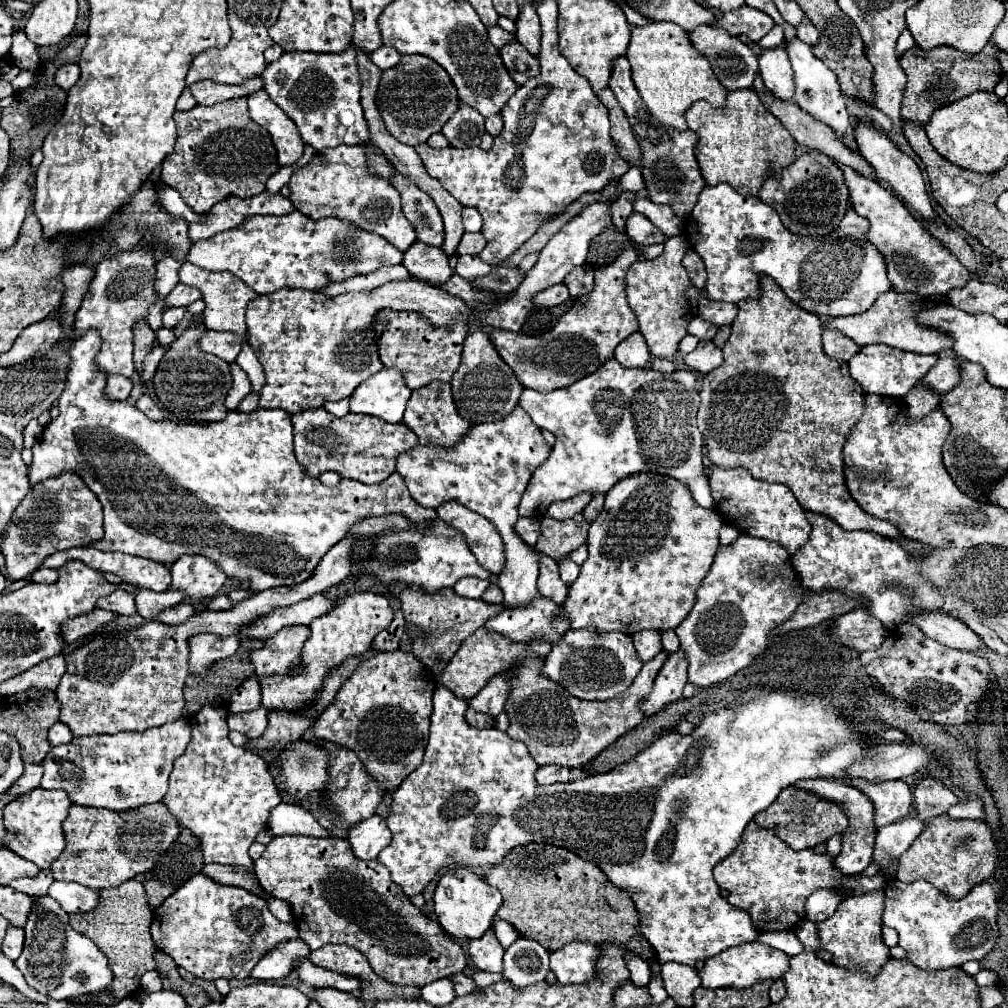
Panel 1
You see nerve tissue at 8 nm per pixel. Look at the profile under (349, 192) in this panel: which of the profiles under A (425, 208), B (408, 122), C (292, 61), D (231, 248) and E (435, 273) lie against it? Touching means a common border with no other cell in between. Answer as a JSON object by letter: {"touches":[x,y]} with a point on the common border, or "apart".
{"A":{"touches":[402,210]},"B":"apart","C":{"touches":[339,145]},"D":{"touches":[352,223]},"E":{"touches":[410,246]}}

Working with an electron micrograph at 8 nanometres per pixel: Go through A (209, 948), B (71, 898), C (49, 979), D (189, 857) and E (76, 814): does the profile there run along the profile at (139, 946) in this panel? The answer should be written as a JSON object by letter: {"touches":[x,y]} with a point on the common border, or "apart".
{"A":{"touches":[150,931]},"B":{"touches":[90,910]},"C":{"touches":[97,946]},"D":{"touches":[147,897]},"E":{"touches":[117,885]}}

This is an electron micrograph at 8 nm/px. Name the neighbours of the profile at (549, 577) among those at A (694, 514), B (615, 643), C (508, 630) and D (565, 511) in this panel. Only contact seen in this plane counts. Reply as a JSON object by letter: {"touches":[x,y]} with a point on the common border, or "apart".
{"A":{"touches":[566,595]},"B":"apart","C":{"touches":[550,599]},"D":"apart"}

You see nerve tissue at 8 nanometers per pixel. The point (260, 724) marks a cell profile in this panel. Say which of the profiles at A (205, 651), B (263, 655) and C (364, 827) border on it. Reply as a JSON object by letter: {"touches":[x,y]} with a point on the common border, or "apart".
{"A":"apart","B":"apart","C":"apart"}

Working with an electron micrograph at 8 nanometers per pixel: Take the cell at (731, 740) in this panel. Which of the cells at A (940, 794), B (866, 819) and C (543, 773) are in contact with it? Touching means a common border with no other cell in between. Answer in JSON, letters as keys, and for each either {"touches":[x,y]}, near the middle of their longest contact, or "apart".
{"A":{"touches":[913,801]},"B":{"touches":[846,785]},"C":{"touches":[546,784]}}

